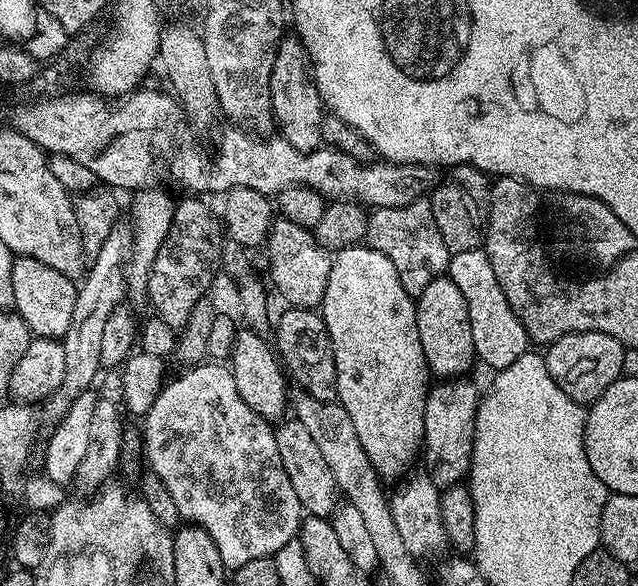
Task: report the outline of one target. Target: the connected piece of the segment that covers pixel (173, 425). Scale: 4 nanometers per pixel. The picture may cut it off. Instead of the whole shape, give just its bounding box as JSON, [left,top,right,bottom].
[143,361,303,569]

